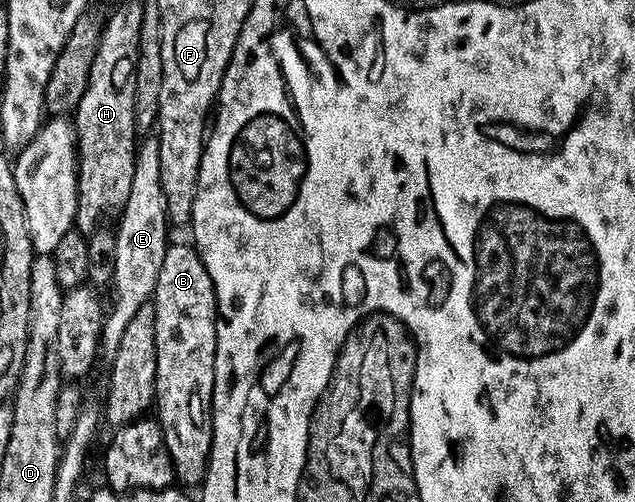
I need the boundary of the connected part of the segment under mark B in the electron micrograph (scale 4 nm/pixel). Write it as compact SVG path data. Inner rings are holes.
M170 243L167 254L163 254L163 267L159 270L159 282L155 284L151 303L155 310L155 419L161 425L176 483L181 486L197 486L205 478L213 445L213 387L218 315L217 295L211 274L207 274L207 266L203 266L201 255L192 243Z

